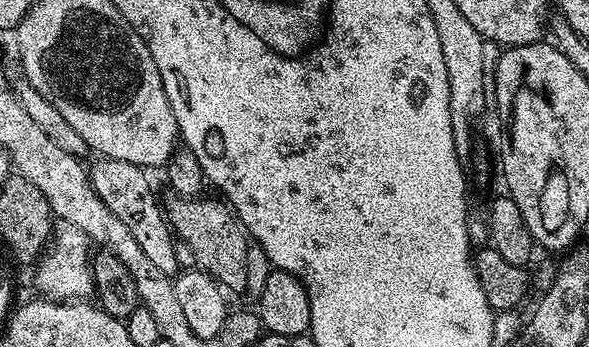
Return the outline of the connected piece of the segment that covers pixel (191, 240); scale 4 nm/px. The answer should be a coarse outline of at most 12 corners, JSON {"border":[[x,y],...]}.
{"border":[[225,202],[164,203],[196,267],[244,293],[250,244]]}

